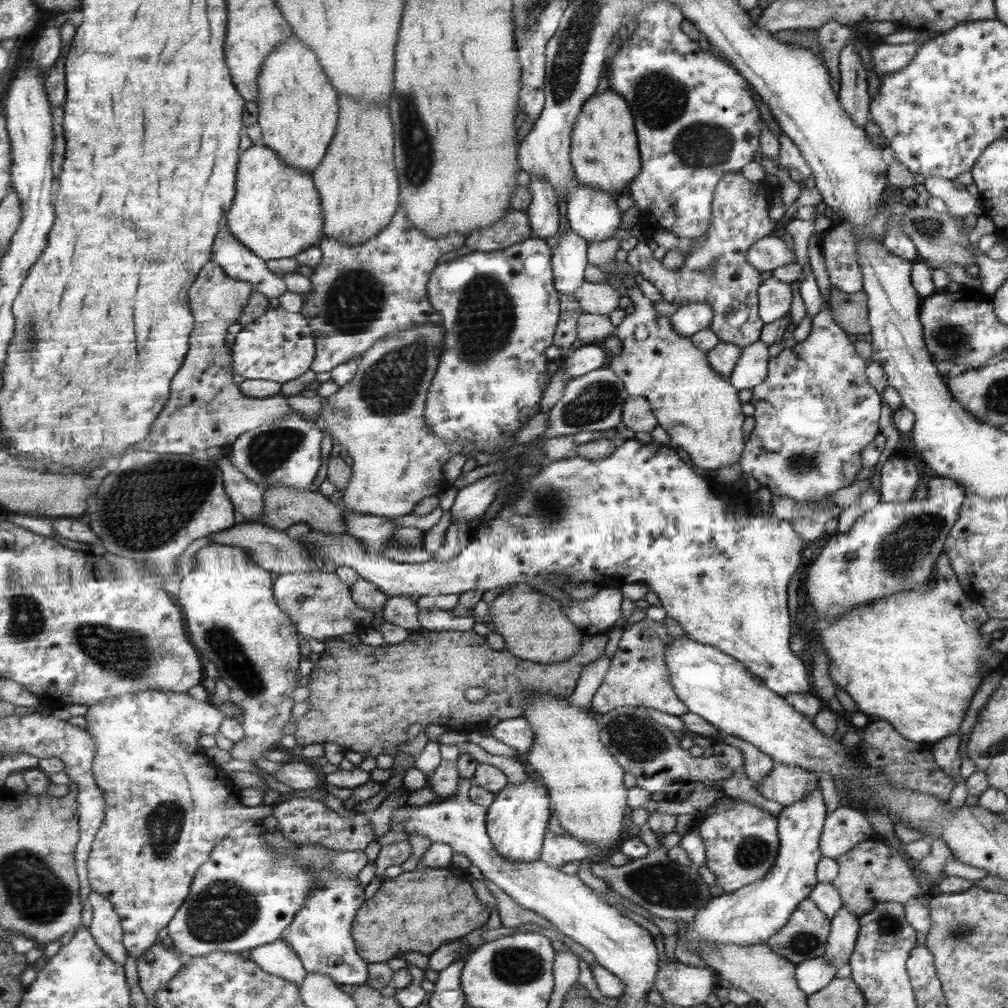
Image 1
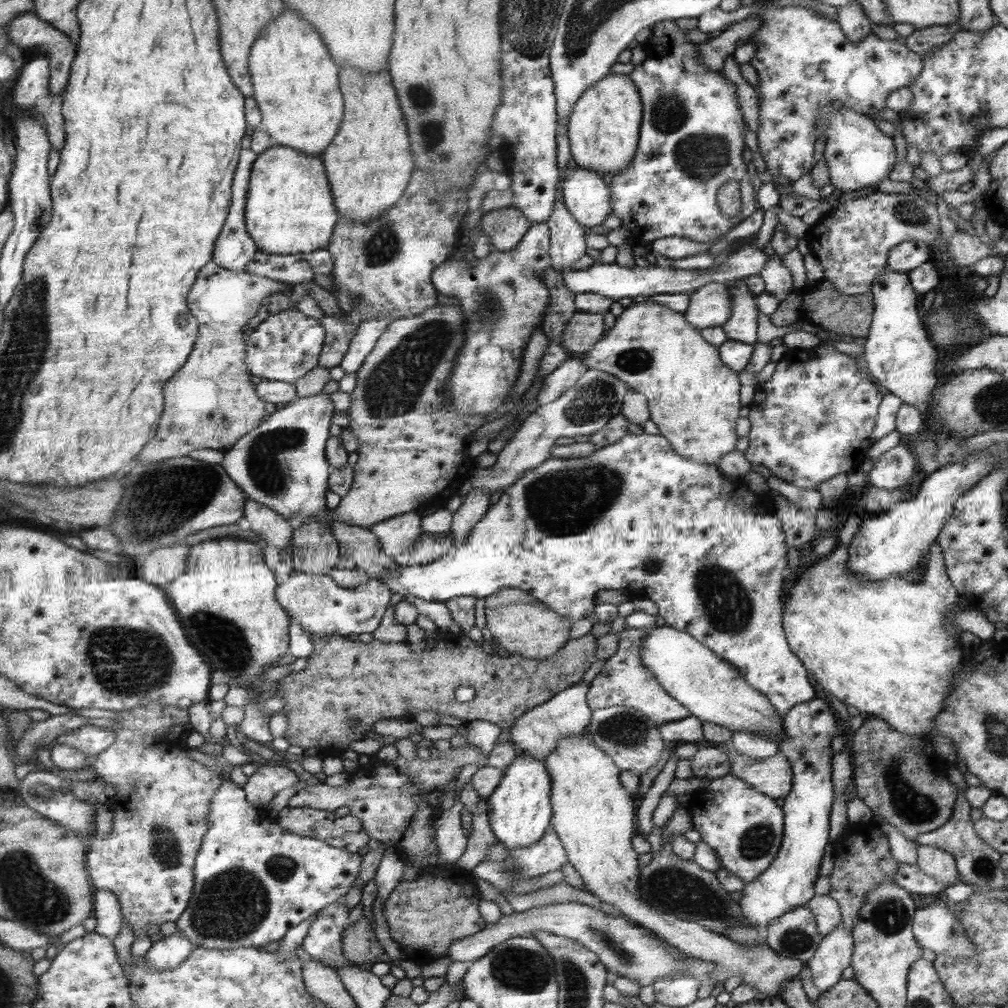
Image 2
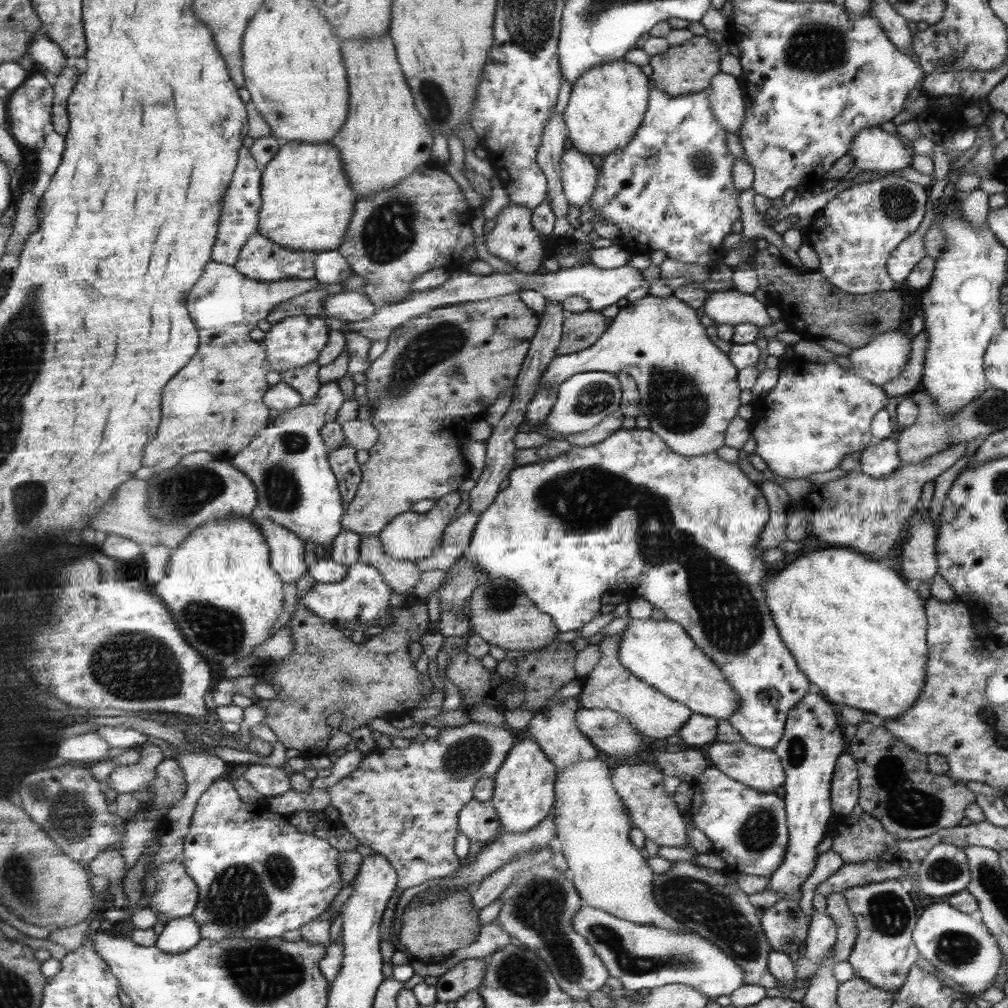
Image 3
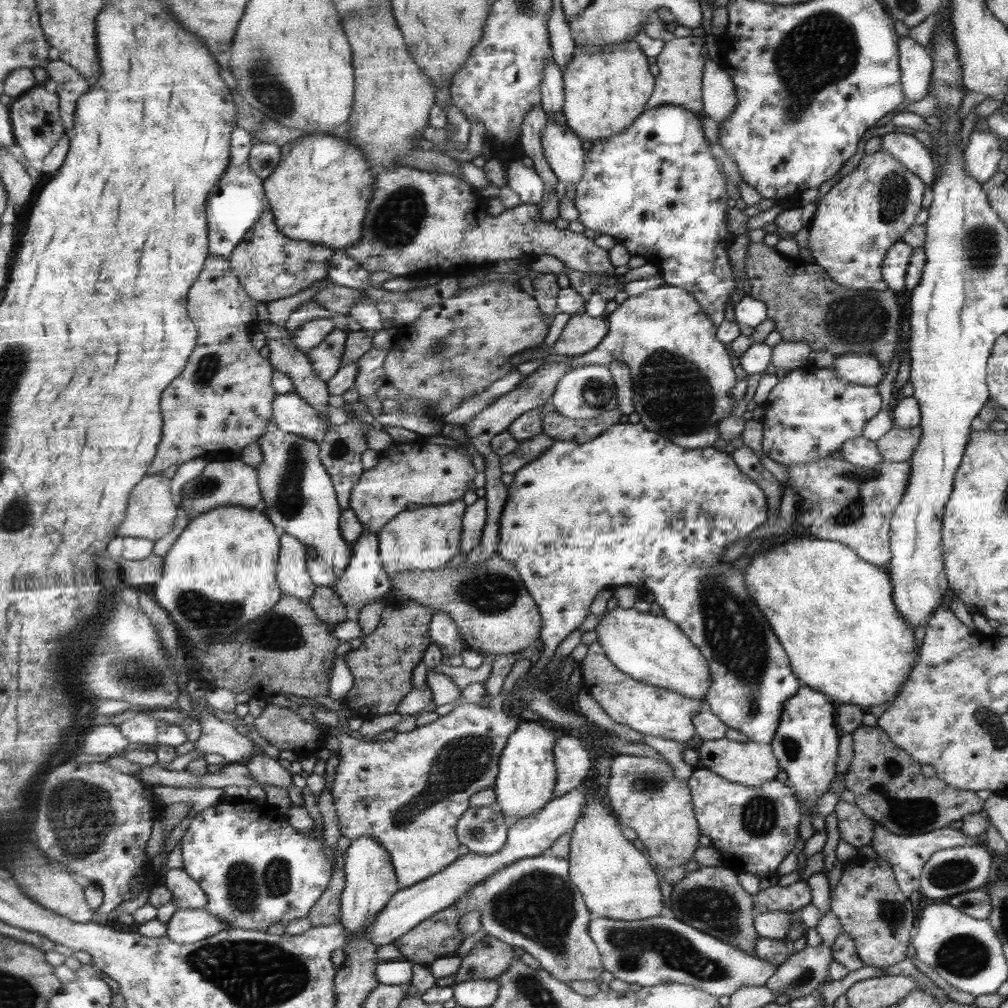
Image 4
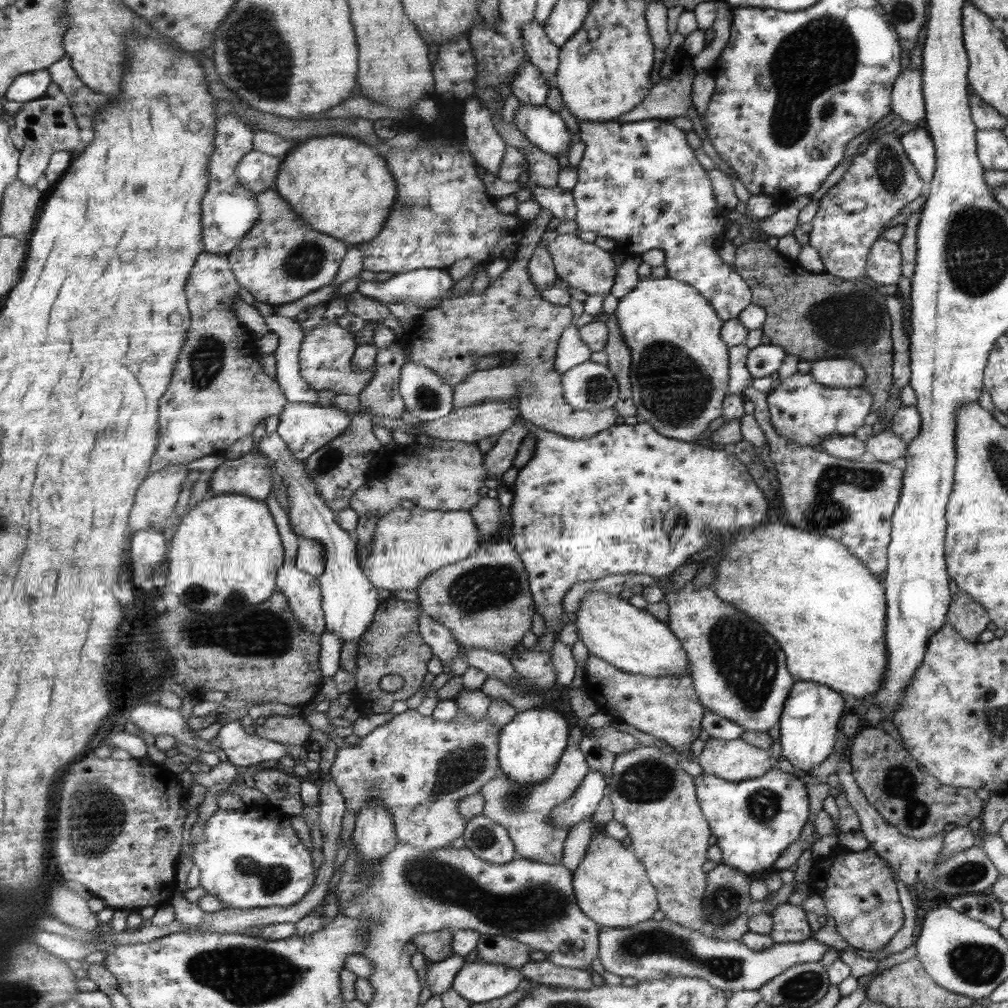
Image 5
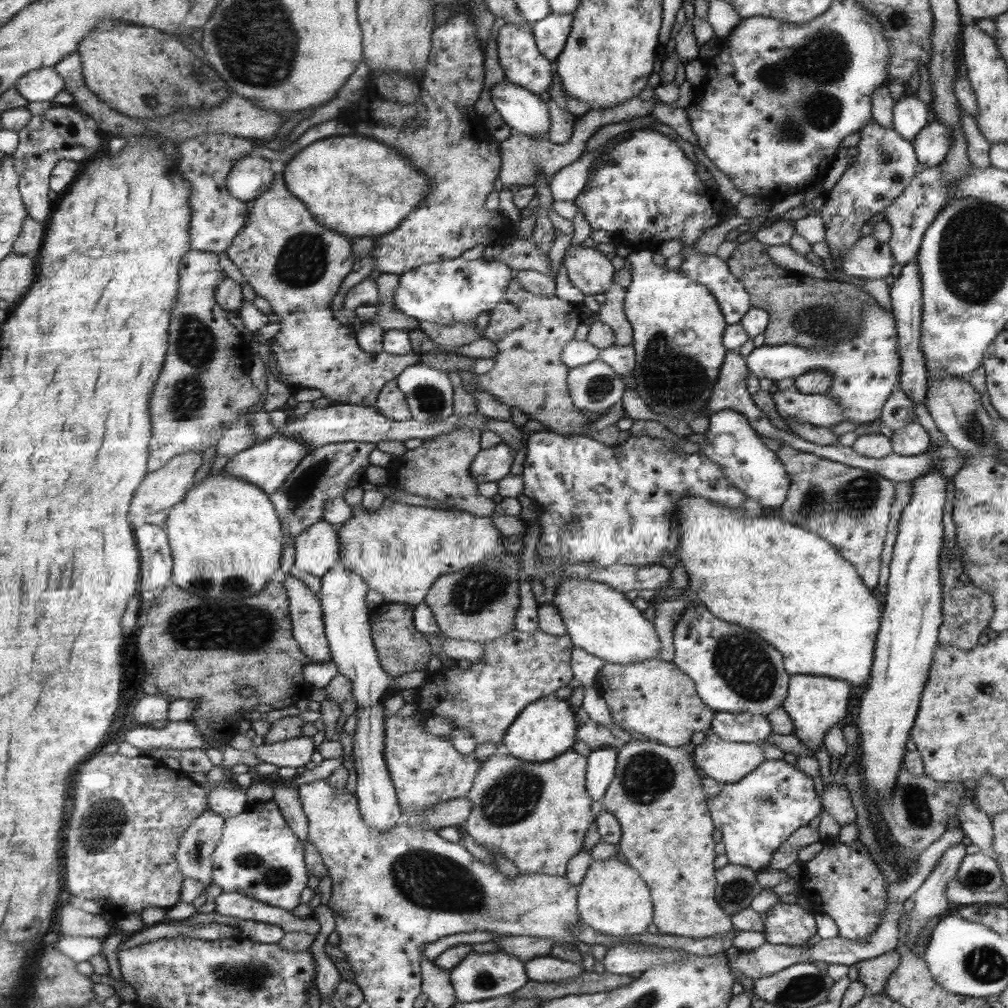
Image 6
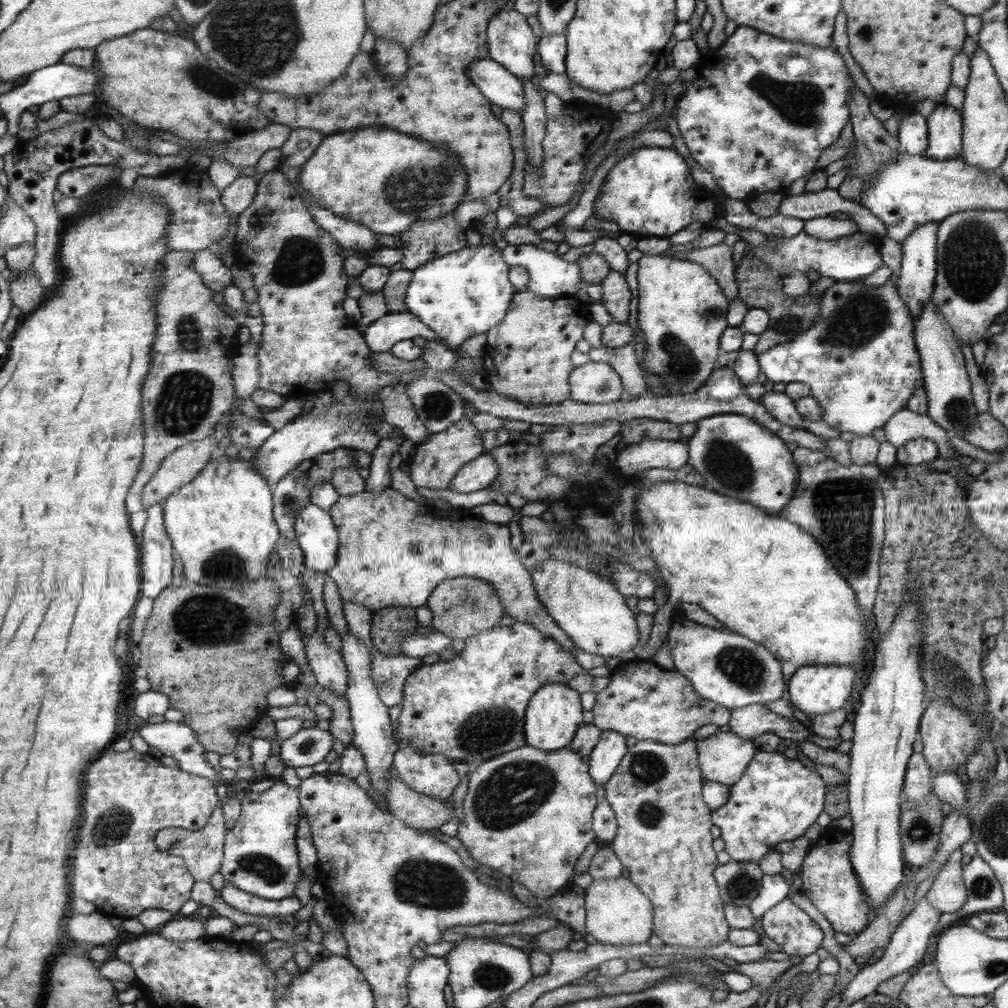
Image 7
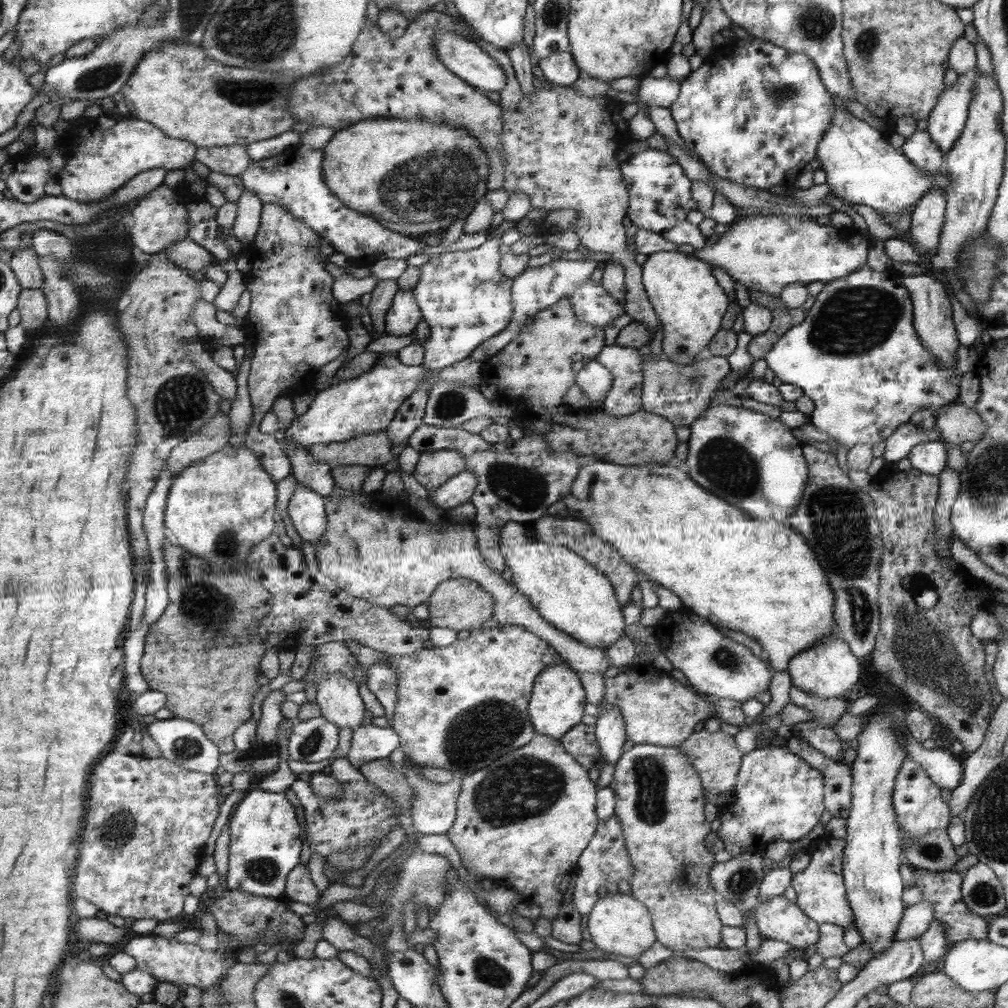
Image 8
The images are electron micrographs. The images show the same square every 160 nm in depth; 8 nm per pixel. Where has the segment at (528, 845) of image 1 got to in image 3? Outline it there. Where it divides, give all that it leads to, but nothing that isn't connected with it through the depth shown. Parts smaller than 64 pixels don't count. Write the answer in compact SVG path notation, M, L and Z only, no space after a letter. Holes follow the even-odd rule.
M529 737L515 741L514 746L506 754L506 760L494 774L494 791L492 799L489 801L499 819L499 824L501 824L501 832L523 834L538 827L538 824L547 818L547 814L553 806L553 780L556 780L553 762L542 751L537 741L533 741Z

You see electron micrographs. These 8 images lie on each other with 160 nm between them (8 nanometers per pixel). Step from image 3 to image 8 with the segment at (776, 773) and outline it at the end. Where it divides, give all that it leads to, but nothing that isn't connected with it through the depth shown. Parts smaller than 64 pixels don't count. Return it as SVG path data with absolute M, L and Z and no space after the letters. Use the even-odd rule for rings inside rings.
M705 730L693 732L689 738L685 739L677 748L683 752L698 775L702 777L703 788L705 792L718 794L725 790L732 790L735 784L735 776L738 776L737 770L741 767L741 752L737 750L735 742L730 735L725 736L722 731L709 733Z

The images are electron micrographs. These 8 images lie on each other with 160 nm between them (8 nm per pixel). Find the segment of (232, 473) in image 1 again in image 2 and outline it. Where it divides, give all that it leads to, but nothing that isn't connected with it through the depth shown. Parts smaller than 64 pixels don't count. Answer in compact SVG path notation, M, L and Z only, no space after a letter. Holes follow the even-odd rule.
M247 496L244 517L254 532L265 545L283 550L293 534L290 521L279 513L272 511L267 505L259 504Z

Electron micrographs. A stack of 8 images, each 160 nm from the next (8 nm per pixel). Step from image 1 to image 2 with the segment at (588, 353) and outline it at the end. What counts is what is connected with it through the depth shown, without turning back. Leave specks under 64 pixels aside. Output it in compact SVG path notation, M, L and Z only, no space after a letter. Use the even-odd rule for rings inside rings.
M570 355L561 362L558 368L546 374L545 378L543 378L534 403L541 406L556 400L563 392L573 387L576 380L579 380L579 377L586 371L587 368L579 362L579 358L575 355Z

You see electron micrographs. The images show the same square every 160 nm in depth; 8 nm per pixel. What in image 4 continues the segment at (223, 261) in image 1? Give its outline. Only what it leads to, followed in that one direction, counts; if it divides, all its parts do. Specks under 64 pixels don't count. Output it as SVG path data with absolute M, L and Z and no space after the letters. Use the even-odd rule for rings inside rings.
M237 126L232 136L232 159L230 167L218 186L210 194L207 212L210 224L210 254L230 259L233 251L245 240L245 235L258 222L264 211L265 189L256 182L256 174L250 168L251 133Z

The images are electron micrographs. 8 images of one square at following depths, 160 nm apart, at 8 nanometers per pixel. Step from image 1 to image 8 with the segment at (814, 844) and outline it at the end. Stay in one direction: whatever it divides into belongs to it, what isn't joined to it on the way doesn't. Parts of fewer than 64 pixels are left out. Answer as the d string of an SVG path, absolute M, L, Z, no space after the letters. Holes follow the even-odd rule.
M832 632L821 642L790 659L786 671L789 674L790 686L817 698L841 698L849 688L853 688L861 672L857 658L850 651L850 647L841 637L833 636Z

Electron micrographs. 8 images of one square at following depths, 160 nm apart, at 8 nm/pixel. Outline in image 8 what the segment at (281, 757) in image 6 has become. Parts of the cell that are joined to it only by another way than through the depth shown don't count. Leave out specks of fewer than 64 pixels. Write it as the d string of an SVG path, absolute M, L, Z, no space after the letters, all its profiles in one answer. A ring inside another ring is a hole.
M323 717L295 721L288 736L287 756L299 762L319 762L334 756L338 727Z

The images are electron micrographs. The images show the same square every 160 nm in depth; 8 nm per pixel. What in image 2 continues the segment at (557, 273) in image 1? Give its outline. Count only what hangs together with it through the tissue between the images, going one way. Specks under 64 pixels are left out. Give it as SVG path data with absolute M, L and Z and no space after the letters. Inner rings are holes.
M558 191L554 211L546 224L550 227L551 269L560 275L567 274L571 264L585 254L586 246L582 226L572 219Z

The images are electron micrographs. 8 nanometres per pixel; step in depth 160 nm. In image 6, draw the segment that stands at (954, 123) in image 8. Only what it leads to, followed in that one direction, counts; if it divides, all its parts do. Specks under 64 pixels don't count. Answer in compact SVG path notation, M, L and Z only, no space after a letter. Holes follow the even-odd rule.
M930 121L914 136L911 142L918 164L923 168L938 166L950 150L950 132L947 126Z

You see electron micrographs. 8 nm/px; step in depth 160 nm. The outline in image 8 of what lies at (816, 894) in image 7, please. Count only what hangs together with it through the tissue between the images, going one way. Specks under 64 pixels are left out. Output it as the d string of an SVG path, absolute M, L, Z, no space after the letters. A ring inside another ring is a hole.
M833 837L833 840L829 840L811 854L809 864L801 873L788 876L789 884L796 894L795 904L818 925L846 928L854 923L854 913L851 912L842 878L842 856L845 847L846 842L843 839L835 840Z

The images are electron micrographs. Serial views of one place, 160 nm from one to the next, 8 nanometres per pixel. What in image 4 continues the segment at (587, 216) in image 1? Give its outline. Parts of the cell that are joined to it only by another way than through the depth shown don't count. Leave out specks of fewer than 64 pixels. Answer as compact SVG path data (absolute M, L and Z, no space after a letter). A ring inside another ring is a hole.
M553 121L551 123L545 122L541 140L542 153L549 168L564 185L576 185L582 180L585 167L585 152L581 149L582 140L578 136L575 136L573 129L567 127L565 124L564 126L557 126Z

